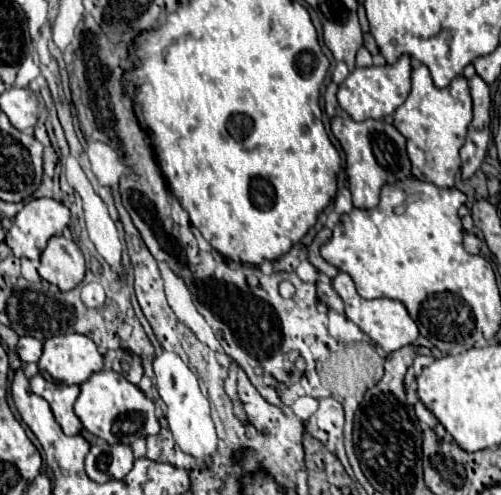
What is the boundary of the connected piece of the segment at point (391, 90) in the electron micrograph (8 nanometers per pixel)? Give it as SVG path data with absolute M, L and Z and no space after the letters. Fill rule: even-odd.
M403 54L397 64L385 64L385 66L367 66L367 68L355 68L343 84L339 84L337 100L341 108L357 122L367 118L383 118L387 114L393 114L395 108L399 108L411 90L411 62L409 56Z

